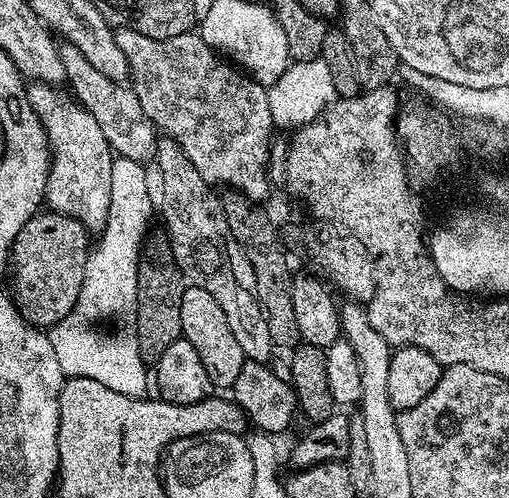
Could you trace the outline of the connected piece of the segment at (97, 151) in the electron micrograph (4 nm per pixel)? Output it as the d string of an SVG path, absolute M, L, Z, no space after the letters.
M39 82L29 83L27 89L30 106L47 130L48 142L52 149L52 165L48 171L44 191L47 207L53 212L61 212L82 222L82 226L87 228L89 233L103 232L110 214L110 170L114 159L112 148L106 142L106 134L102 134L94 114L87 112L67 91L59 92L61 90L59 87Z

